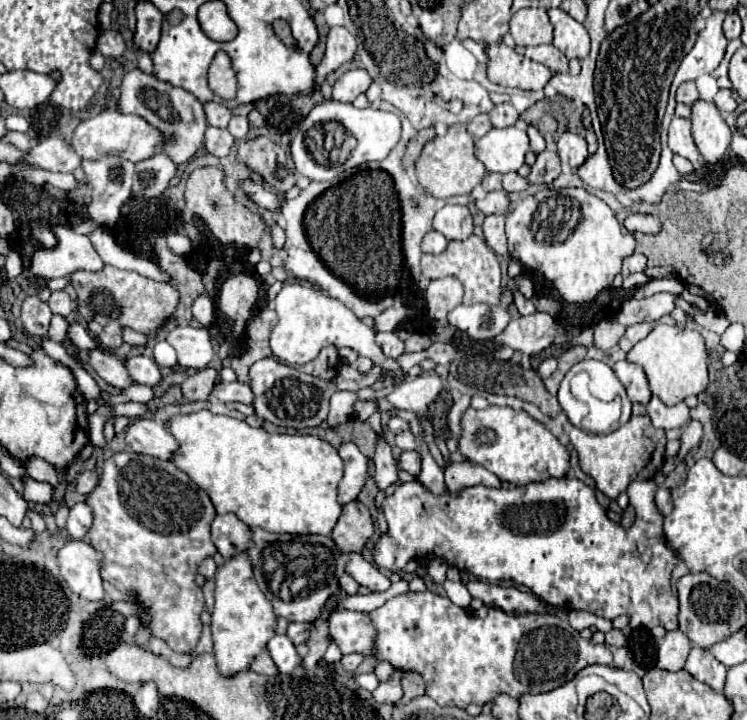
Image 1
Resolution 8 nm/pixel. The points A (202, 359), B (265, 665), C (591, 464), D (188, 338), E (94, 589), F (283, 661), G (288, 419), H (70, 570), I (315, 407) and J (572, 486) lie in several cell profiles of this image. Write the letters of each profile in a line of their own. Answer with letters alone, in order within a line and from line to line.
A D
B
C
E H
F
G I
J

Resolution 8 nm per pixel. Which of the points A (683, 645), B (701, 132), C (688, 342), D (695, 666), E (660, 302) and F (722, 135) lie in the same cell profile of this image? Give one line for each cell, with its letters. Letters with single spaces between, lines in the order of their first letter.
A
B F
C
D
E

